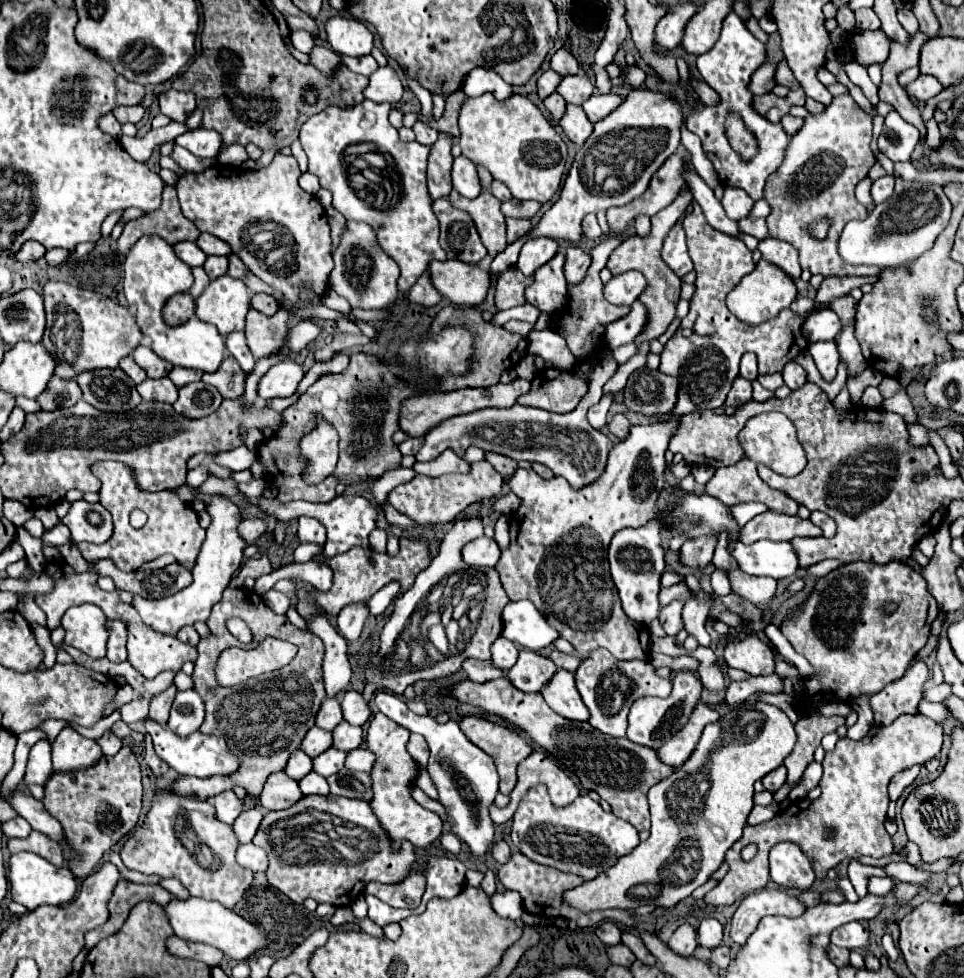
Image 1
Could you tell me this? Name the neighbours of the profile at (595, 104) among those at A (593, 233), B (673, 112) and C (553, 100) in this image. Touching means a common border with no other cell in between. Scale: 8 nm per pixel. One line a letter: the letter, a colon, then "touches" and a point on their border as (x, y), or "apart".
A: apart
B: touches (610, 113)
C: apart

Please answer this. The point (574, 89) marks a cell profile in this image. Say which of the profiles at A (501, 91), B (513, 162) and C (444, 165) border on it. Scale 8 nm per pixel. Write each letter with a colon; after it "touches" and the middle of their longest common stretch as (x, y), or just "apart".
A: apart
B: apart
C: apart

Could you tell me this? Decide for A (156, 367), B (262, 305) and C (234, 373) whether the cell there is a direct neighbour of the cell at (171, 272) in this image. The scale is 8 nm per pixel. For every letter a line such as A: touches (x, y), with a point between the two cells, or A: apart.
A: touches (161, 357)
B: apart
C: touches (218, 367)

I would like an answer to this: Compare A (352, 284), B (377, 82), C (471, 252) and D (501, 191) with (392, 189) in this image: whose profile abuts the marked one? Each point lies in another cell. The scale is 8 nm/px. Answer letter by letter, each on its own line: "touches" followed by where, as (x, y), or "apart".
A: touches (382, 249)
B: touches (379, 102)
C: touches (438, 230)
D: apart

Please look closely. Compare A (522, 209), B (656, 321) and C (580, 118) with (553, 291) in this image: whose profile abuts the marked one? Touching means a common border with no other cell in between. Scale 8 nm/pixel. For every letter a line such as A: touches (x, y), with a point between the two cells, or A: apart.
A: apart
B: apart
C: apart

